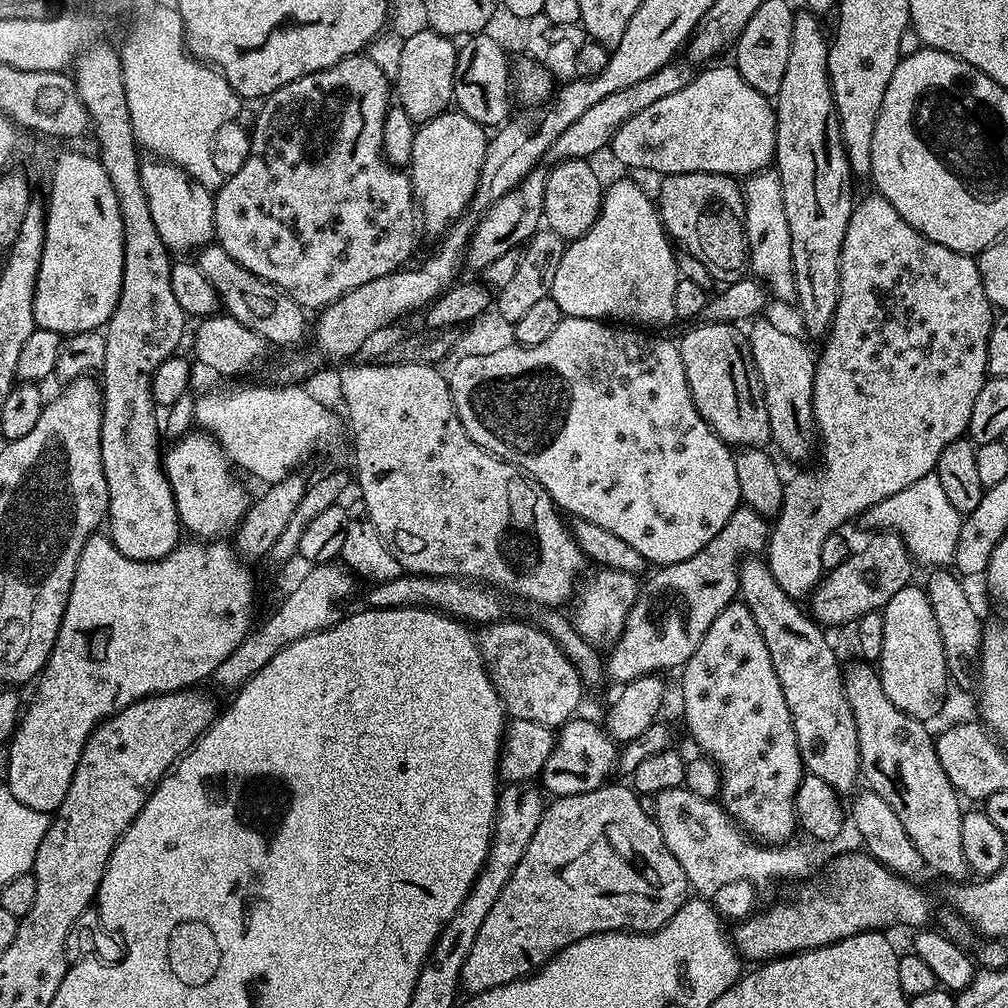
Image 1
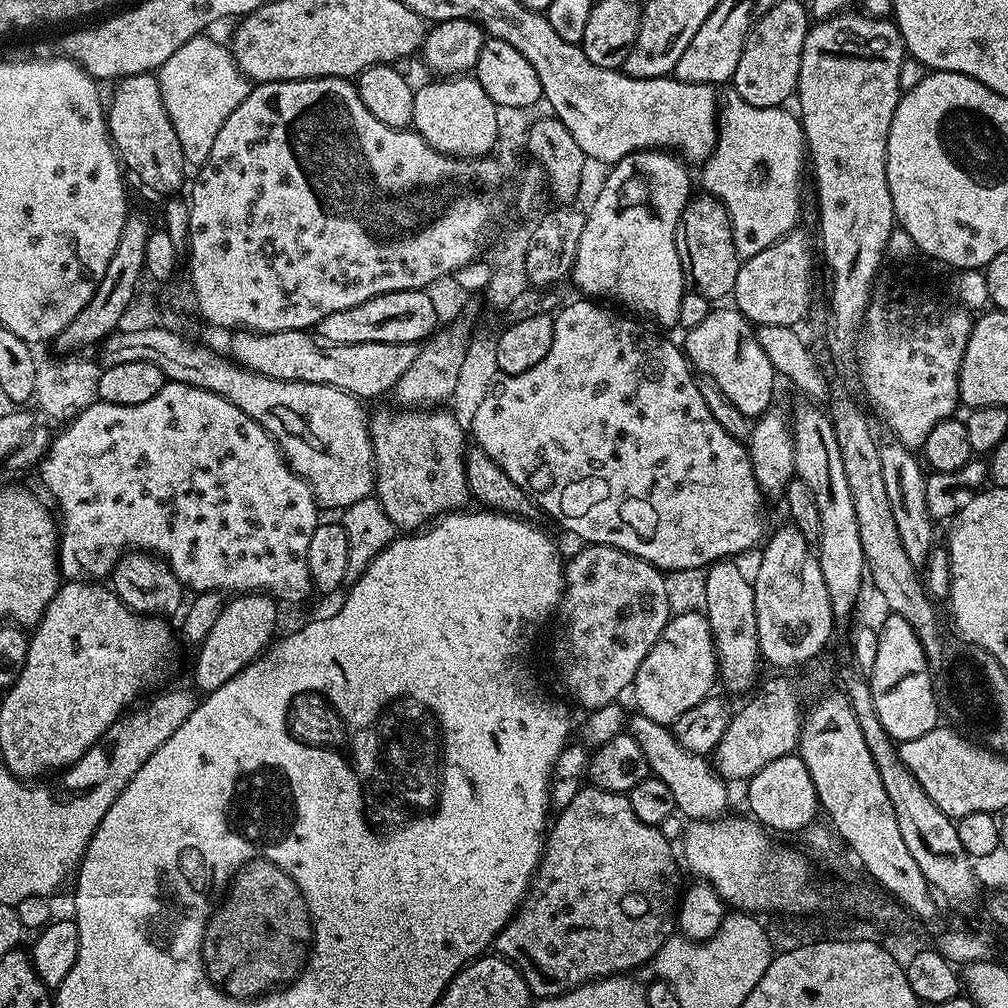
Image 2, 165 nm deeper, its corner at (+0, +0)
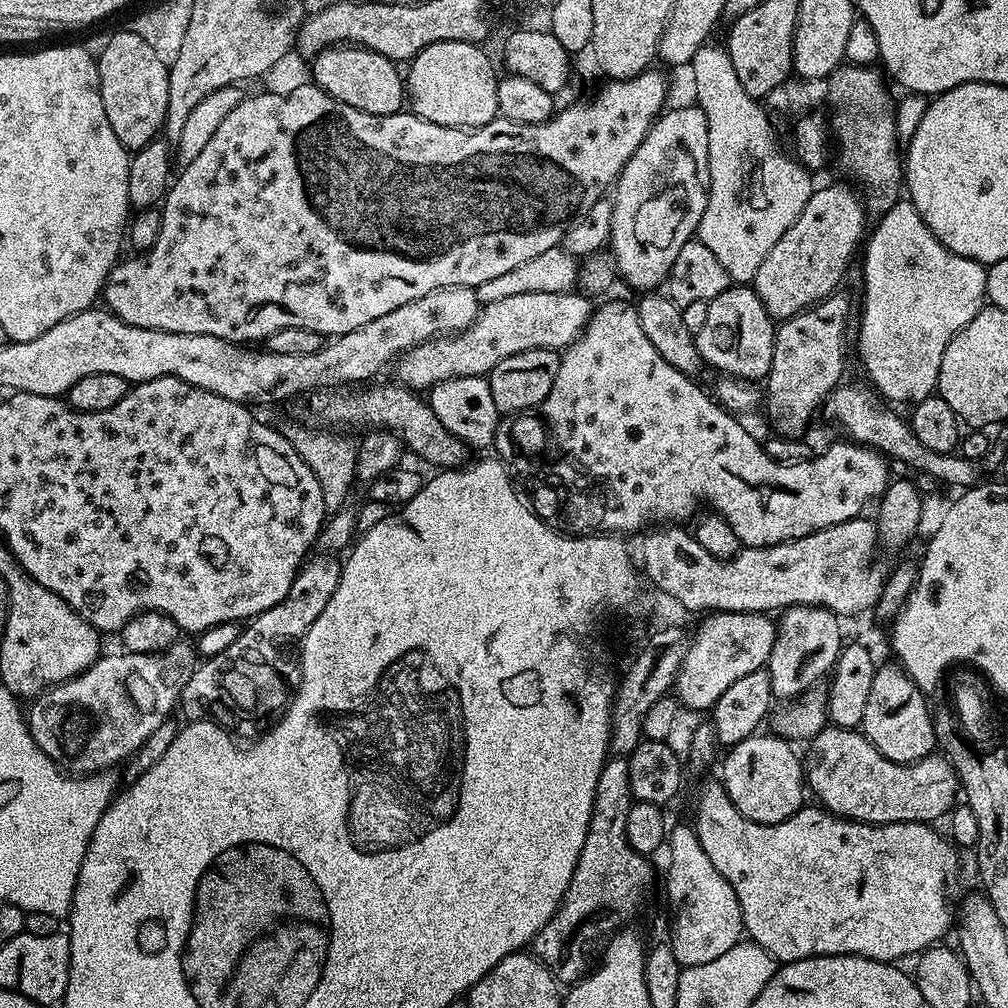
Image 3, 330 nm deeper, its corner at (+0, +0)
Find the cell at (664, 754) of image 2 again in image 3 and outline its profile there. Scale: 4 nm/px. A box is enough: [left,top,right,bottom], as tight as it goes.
[694,779,961,962]

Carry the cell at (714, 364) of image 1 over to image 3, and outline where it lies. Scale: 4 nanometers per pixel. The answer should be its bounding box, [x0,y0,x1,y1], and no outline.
[694,286,776,382]

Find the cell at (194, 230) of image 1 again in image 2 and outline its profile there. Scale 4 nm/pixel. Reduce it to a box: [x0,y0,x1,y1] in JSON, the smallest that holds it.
[106,72,186,193]

